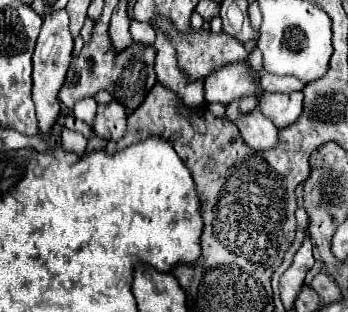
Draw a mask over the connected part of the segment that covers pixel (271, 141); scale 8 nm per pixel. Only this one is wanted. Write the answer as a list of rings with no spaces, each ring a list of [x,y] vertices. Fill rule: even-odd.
[[[258,108],[246,116],[240,116],[236,124],[244,142],[252,150],[270,150],[278,144],[278,128]]]

